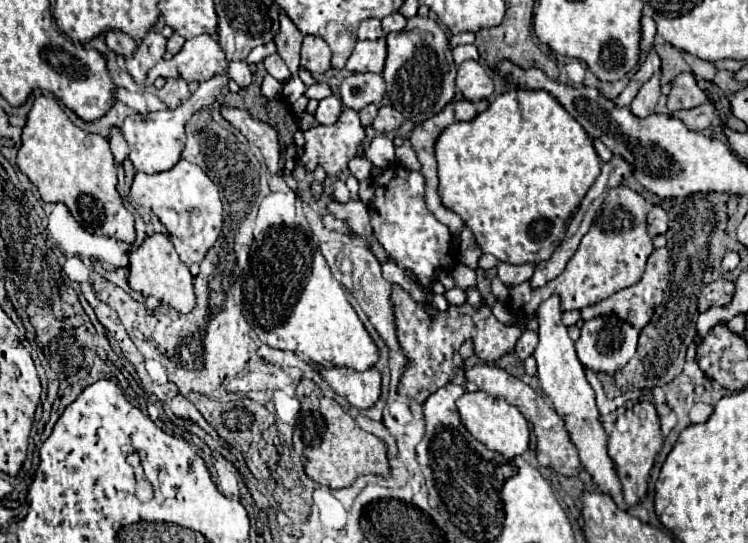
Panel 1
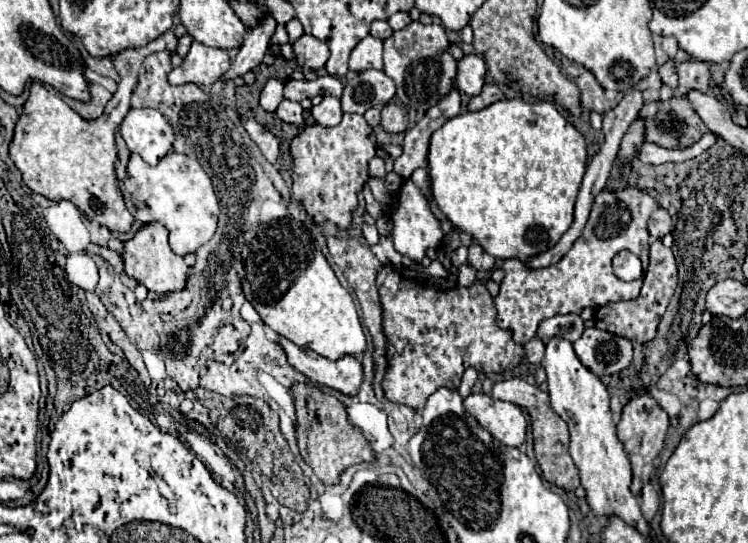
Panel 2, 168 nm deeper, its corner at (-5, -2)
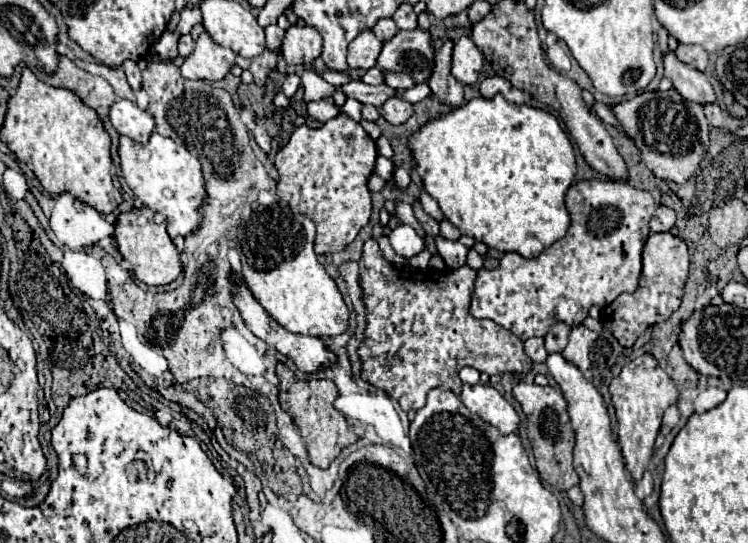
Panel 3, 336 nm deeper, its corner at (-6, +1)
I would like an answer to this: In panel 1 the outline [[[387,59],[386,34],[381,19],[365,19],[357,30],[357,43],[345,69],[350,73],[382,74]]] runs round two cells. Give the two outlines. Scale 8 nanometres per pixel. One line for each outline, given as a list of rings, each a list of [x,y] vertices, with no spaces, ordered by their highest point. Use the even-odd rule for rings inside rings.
[[[365,19],[360,22],[357,30],[357,40],[360,41],[375,41],[375,39],[380,39],[385,35],[384,30],[382,30],[381,19]]]
[[[386,35],[375,41],[357,40],[345,69],[350,73],[371,72],[382,74],[387,59]]]

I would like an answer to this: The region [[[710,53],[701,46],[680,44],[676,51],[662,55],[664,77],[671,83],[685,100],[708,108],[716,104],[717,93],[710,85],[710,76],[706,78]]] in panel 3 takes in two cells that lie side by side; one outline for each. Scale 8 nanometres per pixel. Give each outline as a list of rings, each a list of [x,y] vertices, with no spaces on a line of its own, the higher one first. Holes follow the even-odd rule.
[[[680,44],[674,54],[676,54],[676,58],[680,59],[680,62],[691,66],[691,68],[699,70],[702,73],[709,70],[706,69],[706,66],[708,66],[708,58],[711,58],[711,55],[704,48],[701,48],[701,46]]]
[[[668,51],[662,55],[662,64],[664,69],[664,77],[671,80],[671,83],[682,95],[685,100],[700,104],[704,108],[708,108],[711,104],[716,104],[717,93],[713,86],[710,85],[710,76],[708,72],[702,73],[699,70],[687,66],[676,58],[673,51]]]

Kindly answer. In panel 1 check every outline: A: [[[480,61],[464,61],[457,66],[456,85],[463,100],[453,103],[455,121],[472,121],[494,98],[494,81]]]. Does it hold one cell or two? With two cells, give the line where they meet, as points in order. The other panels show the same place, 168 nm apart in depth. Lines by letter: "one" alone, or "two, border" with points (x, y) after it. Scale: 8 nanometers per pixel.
A: two, border (463, 100), (477, 102), (487, 99), (489, 101)

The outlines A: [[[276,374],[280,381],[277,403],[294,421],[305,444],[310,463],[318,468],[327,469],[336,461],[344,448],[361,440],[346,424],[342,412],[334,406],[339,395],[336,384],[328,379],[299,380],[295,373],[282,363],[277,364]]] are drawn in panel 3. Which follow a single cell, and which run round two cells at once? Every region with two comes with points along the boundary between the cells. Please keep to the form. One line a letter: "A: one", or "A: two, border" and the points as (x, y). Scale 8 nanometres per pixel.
A: one

